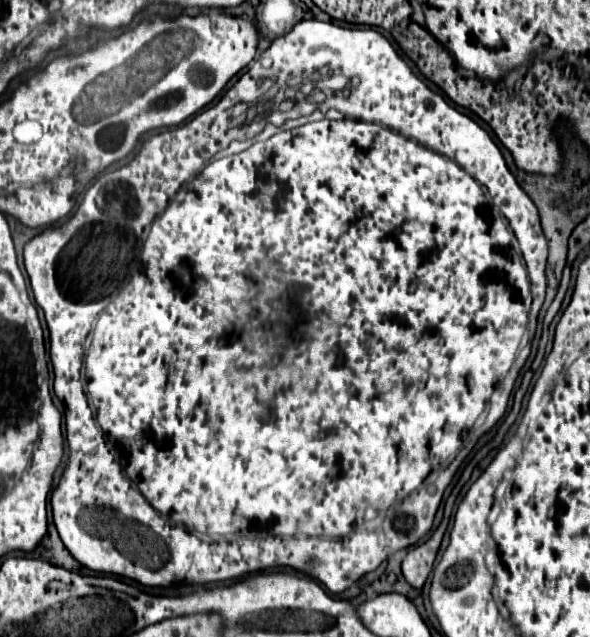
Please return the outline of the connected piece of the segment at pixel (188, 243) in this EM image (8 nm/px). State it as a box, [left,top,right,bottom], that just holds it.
[24,20,548,594]

